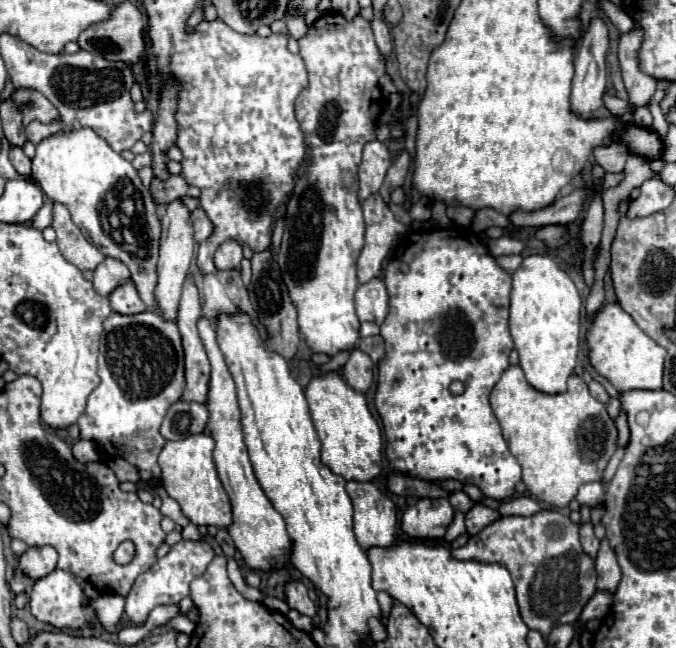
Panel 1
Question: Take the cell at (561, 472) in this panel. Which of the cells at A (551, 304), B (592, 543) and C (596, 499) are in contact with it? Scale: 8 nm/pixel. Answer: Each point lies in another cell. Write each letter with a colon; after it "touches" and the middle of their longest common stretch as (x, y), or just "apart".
A: touches (542, 391)
B: apart
C: touches (586, 483)

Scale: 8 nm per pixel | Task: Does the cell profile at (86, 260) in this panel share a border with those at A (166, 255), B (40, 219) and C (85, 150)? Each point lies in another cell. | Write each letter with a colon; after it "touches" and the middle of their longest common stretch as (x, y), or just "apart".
A: apart
B: touches (52, 213)
C: touches (80, 228)

